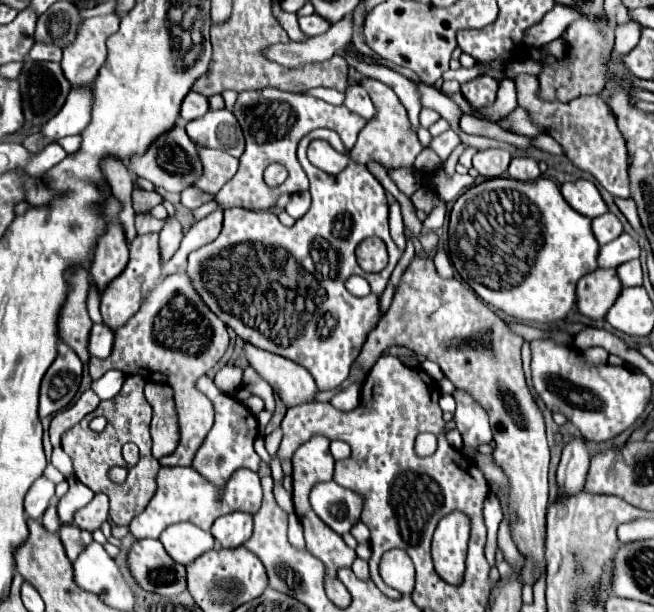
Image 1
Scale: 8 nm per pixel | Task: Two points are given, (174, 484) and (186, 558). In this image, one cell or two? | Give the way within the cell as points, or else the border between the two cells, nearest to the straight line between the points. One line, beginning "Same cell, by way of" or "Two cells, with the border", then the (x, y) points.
Two cells, with the border (159, 539), (160, 534), (168, 526), (178, 522), (191, 522), (202, 530), (210, 531)

